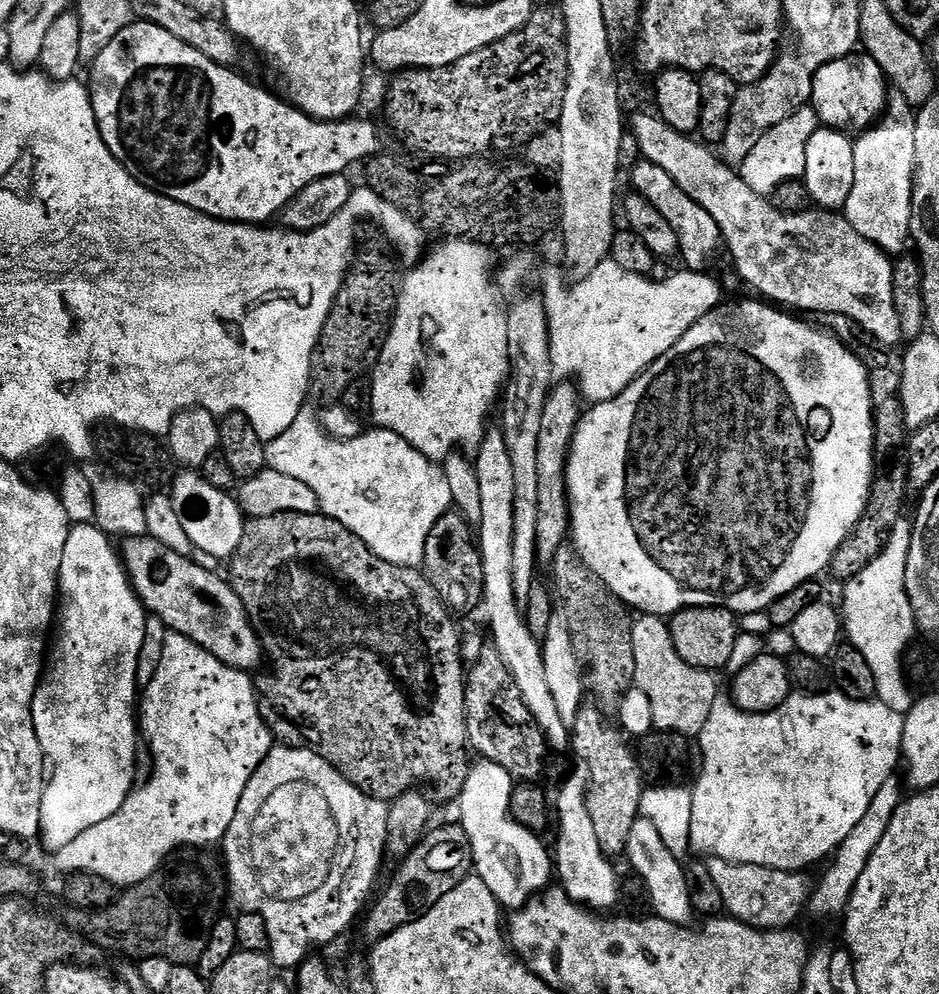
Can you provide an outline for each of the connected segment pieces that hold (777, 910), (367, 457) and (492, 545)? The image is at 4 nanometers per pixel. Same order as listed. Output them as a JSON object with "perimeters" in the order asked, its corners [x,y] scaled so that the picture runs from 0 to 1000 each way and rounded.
{"perimeters":[[[[776,865],[753,866],[756,879],[769,898],[769,907],[774,921],[804,934],[835,936],[851,924],[862,912],[862,902],[866,890],[859,885],[856,877],[834,877],[823,873],[813,873],[802,869],[783,869]]],[[[324,408],[317,421],[309,425],[305,437],[296,437],[296,441],[284,444],[281,453],[284,470],[296,473],[296,477],[306,477],[308,481],[317,481],[317,485],[326,485],[339,501],[340,514],[364,525],[364,529],[376,535],[403,561],[424,569],[447,571],[452,565],[454,541],[458,541],[462,525],[482,510],[473,473],[465,464],[441,453],[432,441],[406,430],[399,434],[384,434],[383,439],[376,443],[357,443],[345,436],[338,415]]],[[[521,433],[515,436],[515,444],[505,455],[505,466],[509,477],[509,489],[513,493],[513,525],[509,528],[509,550],[511,559],[515,562],[513,616],[520,619],[520,628],[524,631],[523,647],[532,655],[535,666],[539,666],[554,700],[580,741],[594,742],[596,747],[604,749],[607,736],[590,710],[586,692],[581,690],[581,670],[576,645],[565,640],[564,634],[561,633],[559,617],[555,609],[550,607],[547,598],[547,473],[544,472],[543,456],[539,453],[536,434]]]]}

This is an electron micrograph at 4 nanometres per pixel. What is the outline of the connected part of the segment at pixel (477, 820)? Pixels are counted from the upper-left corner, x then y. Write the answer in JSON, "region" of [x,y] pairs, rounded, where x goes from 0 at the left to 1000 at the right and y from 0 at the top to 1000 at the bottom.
{"region":[[[511,763],[508,766],[508,769],[506,766],[502,770],[494,793],[488,802],[488,810],[490,809],[488,828],[498,840],[498,846],[503,852],[506,880],[511,881],[513,887],[518,887],[518,891],[522,891],[522,899],[526,899],[530,908],[538,914],[553,915],[563,905],[585,892],[587,885],[584,884],[589,884],[590,881],[590,865],[586,860],[585,851],[583,853],[575,846],[576,842],[564,834],[558,833],[545,822],[544,801],[547,792],[545,780],[539,775],[535,775],[535,771],[530,771],[522,765]]]}

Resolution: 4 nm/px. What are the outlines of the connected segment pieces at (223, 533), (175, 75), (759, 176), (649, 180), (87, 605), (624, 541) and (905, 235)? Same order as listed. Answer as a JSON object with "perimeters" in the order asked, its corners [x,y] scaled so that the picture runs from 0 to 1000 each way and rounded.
{"perimeters":[[[[196,473],[193,476],[181,487],[185,513],[190,513],[190,525],[194,525],[209,555],[224,557],[230,565],[242,564],[253,553],[253,545],[258,545],[260,536],[262,520],[255,506],[242,494],[230,492],[219,485],[212,474]]],[[[146,19],[134,25],[117,44],[96,64],[98,69],[98,85],[96,84],[96,96],[98,99],[98,110],[100,119],[104,123],[104,131],[121,159],[137,173],[151,187],[155,187],[161,193],[173,195],[185,203],[194,203],[194,207],[202,207],[215,215],[226,217],[230,221],[246,221],[252,225],[267,225],[269,227],[281,227],[290,220],[297,218],[304,207],[311,202],[330,183],[339,183],[339,179],[347,179],[351,175],[361,173],[370,174],[374,165],[382,166],[393,159],[401,156],[405,149],[405,133],[392,121],[337,121],[333,117],[327,117],[318,109],[312,109],[306,100],[297,96],[289,97],[281,89],[259,80],[253,71],[246,67],[229,64],[224,58],[200,46],[198,42],[191,41],[173,26],[160,24],[153,20]]],[[[857,107],[819,130],[787,166],[786,172],[794,187],[799,187],[799,191],[803,191],[808,197],[818,199],[821,198],[822,192],[833,187],[833,183],[853,180],[858,171],[858,143],[863,143],[870,128],[869,112]]],[[[685,159],[678,162],[673,169],[672,192],[690,200],[698,211],[709,219],[709,223],[714,223],[721,235],[722,258],[728,261],[727,269],[738,276],[753,275],[754,265],[761,260],[763,253],[769,249],[765,223],[760,223],[760,219],[756,219],[756,215],[748,211],[748,207],[743,207],[743,203],[739,203],[739,199],[735,199],[735,195],[731,195],[731,191],[726,191],[726,187],[722,187],[714,175],[709,175],[709,171],[705,171],[705,167],[696,167],[696,163]]],[[[101,526],[82,527],[73,530],[72,540],[70,541],[70,553],[66,553],[66,569],[64,570],[64,594],[62,597],[62,632],[64,628],[64,660],[60,656],[52,655],[49,660],[49,671],[43,681],[43,689],[38,691],[36,698],[36,706],[34,707],[34,717],[36,718],[36,734],[40,738],[40,746],[45,751],[50,768],[53,770],[53,784],[47,790],[47,802],[45,803],[45,815],[43,816],[43,841],[45,845],[55,852],[55,855],[69,853],[75,847],[79,847],[79,843],[83,843],[83,839],[87,839],[92,835],[96,835],[96,831],[104,831],[104,827],[113,827],[113,823],[117,823],[117,819],[126,819],[126,815],[134,807],[134,803],[138,800],[145,785],[145,744],[147,748],[147,689],[145,687],[145,679],[147,678],[147,662],[151,658],[151,646],[155,642],[155,626],[158,620],[149,603],[145,600],[145,595],[141,592],[141,585],[136,582],[136,576],[133,575],[129,560],[119,552],[120,544],[115,536],[102,530]]],[[[792,302],[789,306],[771,304],[759,314],[753,314],[747,322],[739,324],[739,328],[735,328],[735,332],[731,332],[731,336],[726,336],[726,340],[722,340],[722,344],[718,344],[718,348],[714,348],[714,352],[709,352],[709,356],[705,356],[705,360],[698,362],[678,382],[671,384],[671,388],[662,397],[655,398],[653,402],[646,402],[640,406],[629,407],[619,418],[613,430],[613,436],[609,442],[609,452],[605,458],[605,512],[609,514],[607,543],[613,556],[618,558],[620,565],[624,565],[627,573],[637,577],[637,581],[641,581],[644,590],[661,606],[668,608],[670,613],[677,615],[678,612],[678,617],[711,622],[726,615],[727,612],[775,612],[785,618],[813,616],[829,602],[833,602],[833,598],[841,598],[841,594],[846,594],[846,590],[856,588],[859,584],[869,584],[872,580],[872,575],[876,571],[879,574],[885,568],[892,549],[897,549],[897,545],[907,536],[909,529],[918,521],[920,512],[924,510],[924,500],[929,497],[931,478],[931,456],[929,453],[931,449],[931,433],[929,432],[931,407],[922,368],[918,368],[915,360],[886,335],[878,333],[872,328],[866,328],[864,325],[860,327],[856,322],[847,322],[843,319],[847,317],[840,316],[821,305],[805,302]]],[[[954,95],[945,102],[944,115],[927,129],[911,138],[909,188],[901,199],[897,216],[931,247],[939,254],[958,256],[968,248],[971,232],[971,184],[976,181],[976,156],[973,155],[973,131],[976,113],[962,97]]]]}

